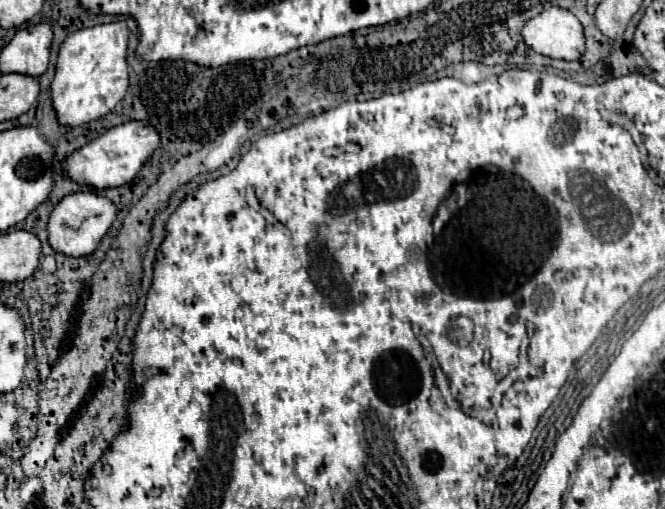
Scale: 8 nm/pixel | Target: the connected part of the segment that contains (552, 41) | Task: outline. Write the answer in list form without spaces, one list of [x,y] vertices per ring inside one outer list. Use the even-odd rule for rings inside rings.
[[[551,7],[523,27],[525,43],[551,59],[575,61],[585,53],[585,35],[579,19],[561,7]]]

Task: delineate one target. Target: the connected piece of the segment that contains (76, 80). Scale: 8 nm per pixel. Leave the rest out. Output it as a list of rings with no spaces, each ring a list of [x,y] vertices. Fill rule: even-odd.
[[[115,21],[107,25],[93,25],[71,33],[57,57],[55,79],[51,83],[53,107],[57,111],[61,125],[83,125],[99,119],[115,109],[115,105],[125,97],[129,89],[129,67],[127,67],[127,47],[131,31],[125,21]]]

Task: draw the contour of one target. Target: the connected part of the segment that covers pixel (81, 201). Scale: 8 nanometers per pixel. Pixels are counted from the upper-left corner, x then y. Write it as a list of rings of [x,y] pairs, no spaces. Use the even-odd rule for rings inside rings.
[[[95,191],[71,193],[57,203],[57,207],[53,209],[53,213],[49,217],[49,227],[47,227],[49,229],[49,243],[55,251],[71,255],[71,257],[91,255],[99,247],[101,239],[109,231],[115,217],[117,217],[117,207],[111,199],[97,195]]]

